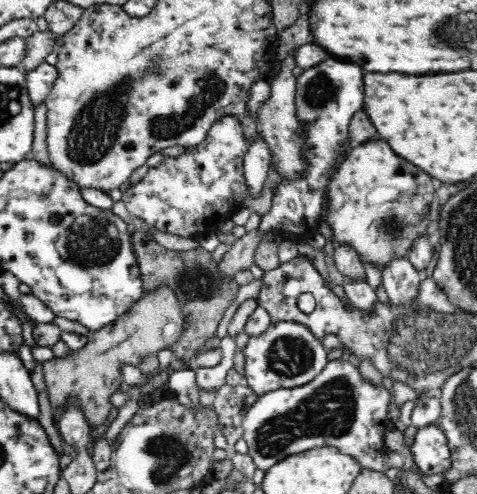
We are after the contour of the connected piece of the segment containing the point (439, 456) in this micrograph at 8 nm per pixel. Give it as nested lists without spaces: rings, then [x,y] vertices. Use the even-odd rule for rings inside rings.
[[[436,424],[418,429],[411,452],[424,474],[446,473],[452,468],[448,435]]]

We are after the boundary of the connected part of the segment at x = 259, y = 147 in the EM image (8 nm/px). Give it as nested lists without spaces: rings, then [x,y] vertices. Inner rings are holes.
[[[258,137],[244,157],[245,181],[251,188],[251,194],[256,197],[264,185],[270,160],[268,142]]]

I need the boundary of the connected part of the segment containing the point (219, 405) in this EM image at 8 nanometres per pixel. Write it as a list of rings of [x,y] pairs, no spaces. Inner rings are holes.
[[[224,380],[218,386],[212,407],[218,413],[222,435],[233,447],[244,434],[243,418],[259,394],[250,386],[228,384]]]

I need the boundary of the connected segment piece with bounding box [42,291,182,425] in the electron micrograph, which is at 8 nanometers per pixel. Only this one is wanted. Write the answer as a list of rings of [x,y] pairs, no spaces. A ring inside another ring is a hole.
[[[168,291],[143,295],[120,318],[110,326],[99,331],[89,331],[90,346],[82,352],[73,352],[71,357],[44,361],[43,375],[47,384],[49,400],[52,407],[61,407],[68,392],[77,392],[82,406],[91,424],[101,424],[110,413],[111,404],[108,396],[119,390],[123,378],[121,365],[131,363],[138,365],[140,360],[151,353],[158,353],[162,348],[174,343],[182,332],[182,313],[174,295]]]

